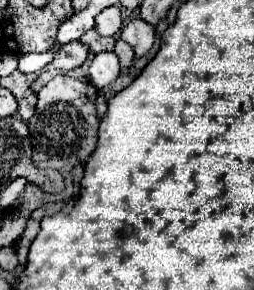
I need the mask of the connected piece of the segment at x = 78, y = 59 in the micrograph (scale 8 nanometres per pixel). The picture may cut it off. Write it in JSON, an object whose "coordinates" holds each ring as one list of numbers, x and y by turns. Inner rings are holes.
{"coordinates":[[71,41,59,49,55,59,47,65,47,69,61,69,61,71,71,71,83,65,87,59,87,47,81,41]]}

